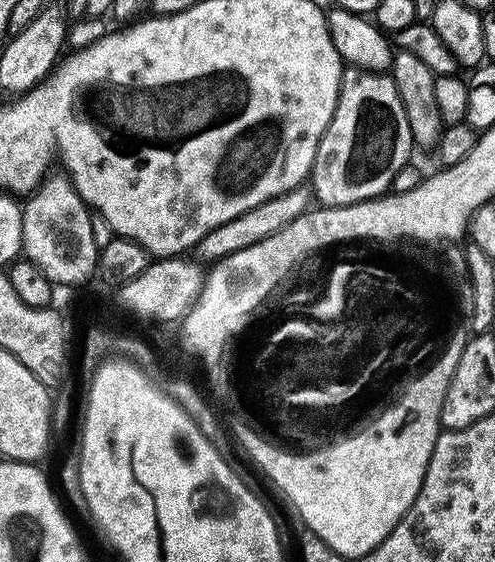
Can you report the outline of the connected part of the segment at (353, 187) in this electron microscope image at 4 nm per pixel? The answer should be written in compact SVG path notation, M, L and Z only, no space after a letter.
M353 69L343 70L342 73L342 92L338 98L338 108L332 117L332 125L326 130L326 136L320 141L320 149L316 153L314 162L314 174L312 176L312 191L323 208L328 207L351 207L357 203L367 203L369 199L383 198L391 190L390 187L398 179L398 174L406 167L406 162L410 159L410 154L415 154L416 148L412 129L408 129L408 113L404 113L404 105L400 101L400 93L396 93L396 85L389 74L376 71L355 71Z

